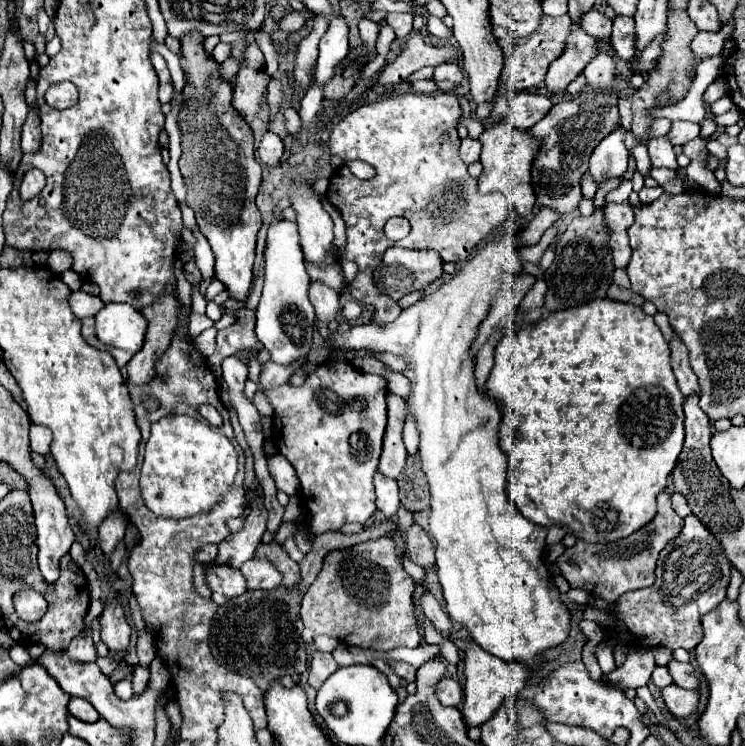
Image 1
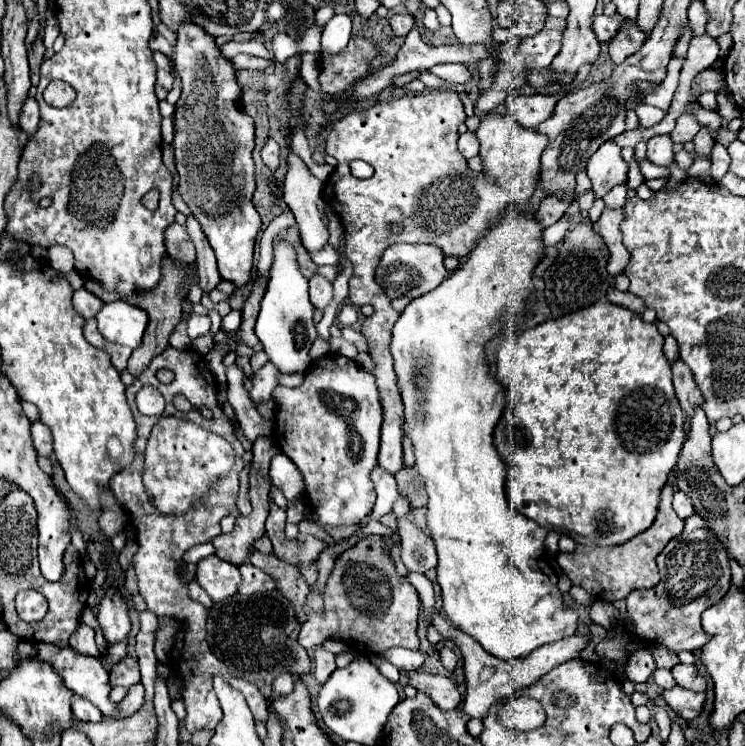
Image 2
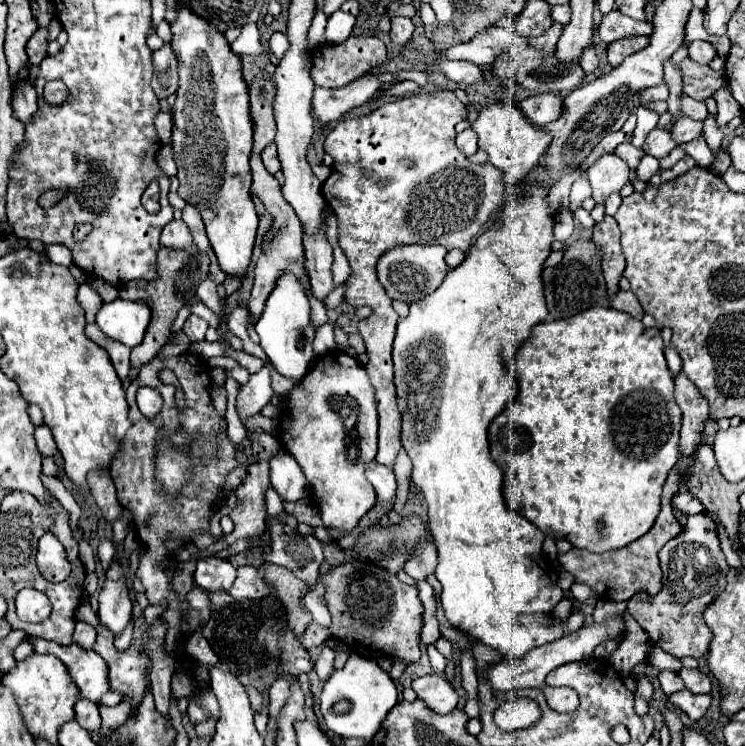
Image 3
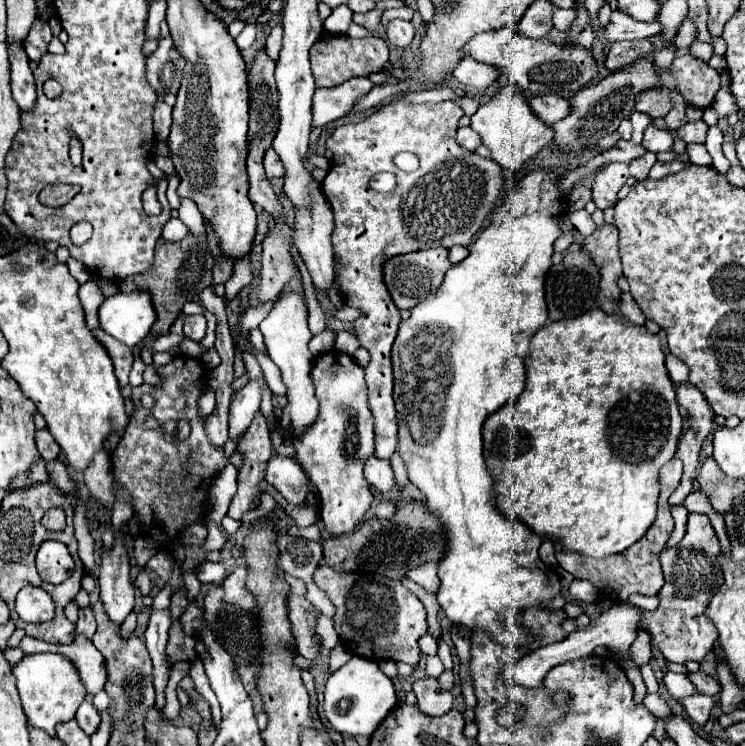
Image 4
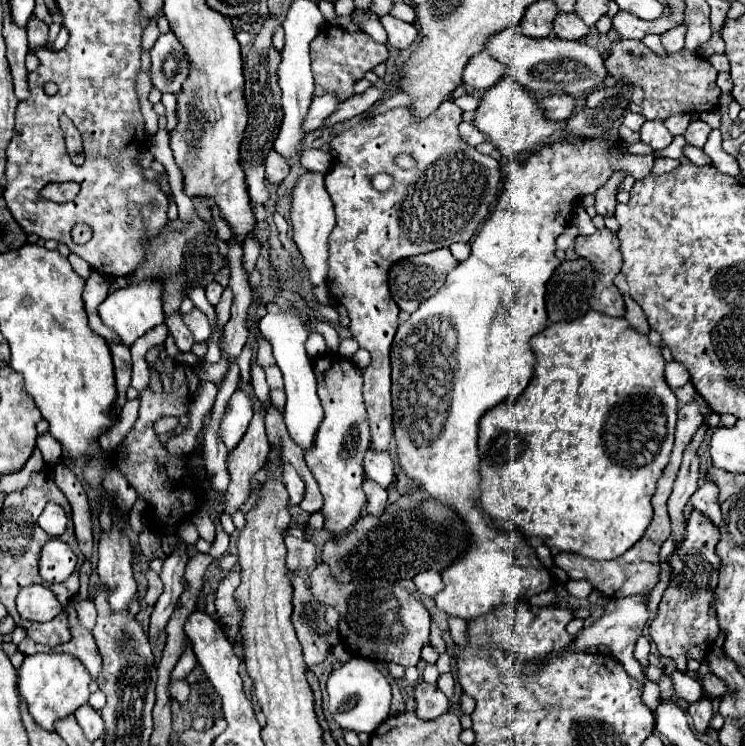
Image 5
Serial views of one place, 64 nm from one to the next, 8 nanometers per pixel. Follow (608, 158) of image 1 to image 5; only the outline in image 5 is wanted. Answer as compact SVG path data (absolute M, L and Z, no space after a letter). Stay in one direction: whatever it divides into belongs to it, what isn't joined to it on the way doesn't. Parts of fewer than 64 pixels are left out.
M616 172L608 180L608 184L594 194L596 196L596 206L594 208L596 208L596 212L600 216L614 216L614 210L616 210L616 204L618 204L618 200L616 200L616 186L620 184L622 178L624 178L624 174Z

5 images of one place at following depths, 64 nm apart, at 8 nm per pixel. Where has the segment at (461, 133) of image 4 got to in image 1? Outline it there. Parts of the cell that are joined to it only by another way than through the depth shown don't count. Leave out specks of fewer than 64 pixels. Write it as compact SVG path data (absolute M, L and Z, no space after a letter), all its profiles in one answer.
M462 138L462 144L460 144L460 158L466 162L466 164L472 164L480 158L480 148L482 144L478 140L472 140L472 138Z

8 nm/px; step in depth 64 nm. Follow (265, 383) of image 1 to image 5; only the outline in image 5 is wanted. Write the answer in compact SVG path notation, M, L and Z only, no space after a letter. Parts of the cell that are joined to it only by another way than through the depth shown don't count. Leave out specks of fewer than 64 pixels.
M238 390L228 400L226 414L218 428L218 436L228 450L234 450L236 444L242 440L250 420L252 420L252 400L246 396L246 392Z

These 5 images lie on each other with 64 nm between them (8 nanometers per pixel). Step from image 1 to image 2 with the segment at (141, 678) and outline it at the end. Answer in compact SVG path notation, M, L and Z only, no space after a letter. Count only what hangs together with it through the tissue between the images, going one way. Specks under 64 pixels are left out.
M136 684L128 690L128 696L118 704L116 708L116 718L128 718L132 716L144 702L144 686Z

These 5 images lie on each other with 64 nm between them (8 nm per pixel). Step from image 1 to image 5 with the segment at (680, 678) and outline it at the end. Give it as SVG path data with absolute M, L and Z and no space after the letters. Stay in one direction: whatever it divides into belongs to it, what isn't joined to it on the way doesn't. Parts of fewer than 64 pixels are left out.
M712 672L702 678L702 688L704 688L704 694L710 698L722 698L728 692L726 684L718 676L714 676Z

